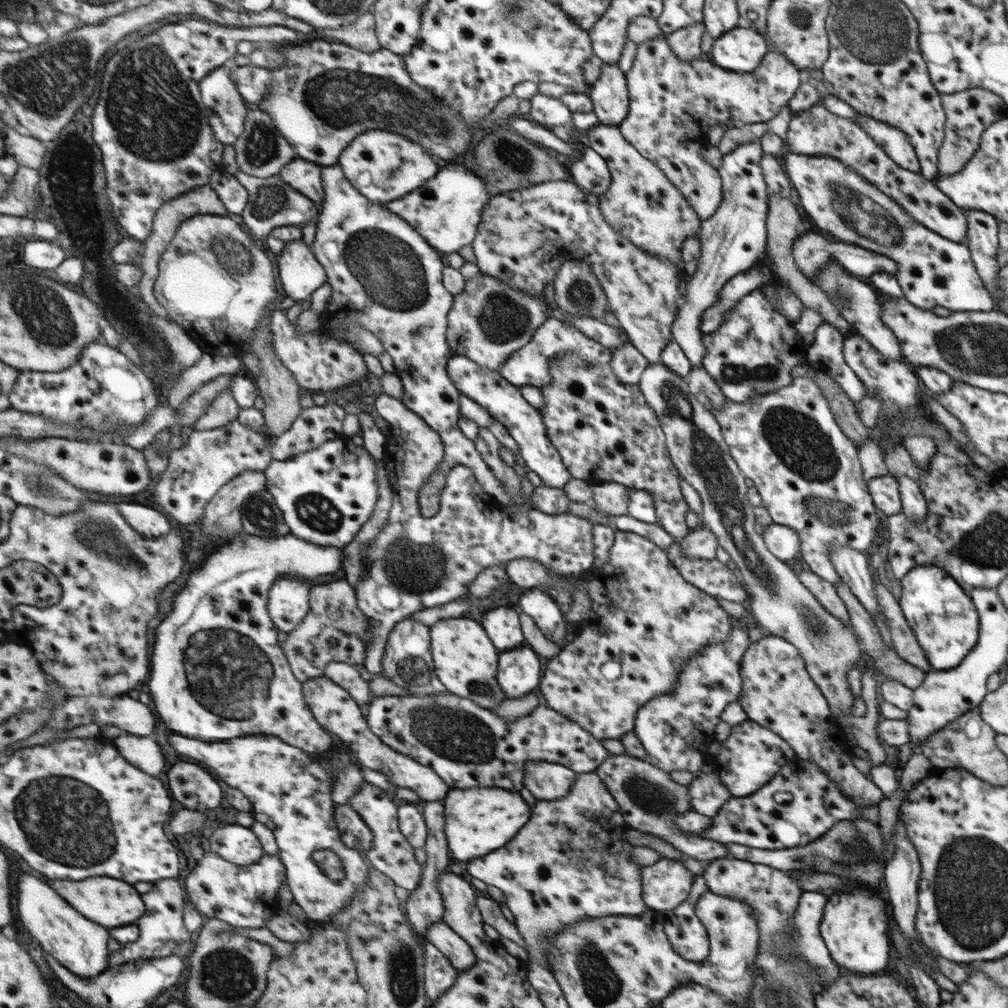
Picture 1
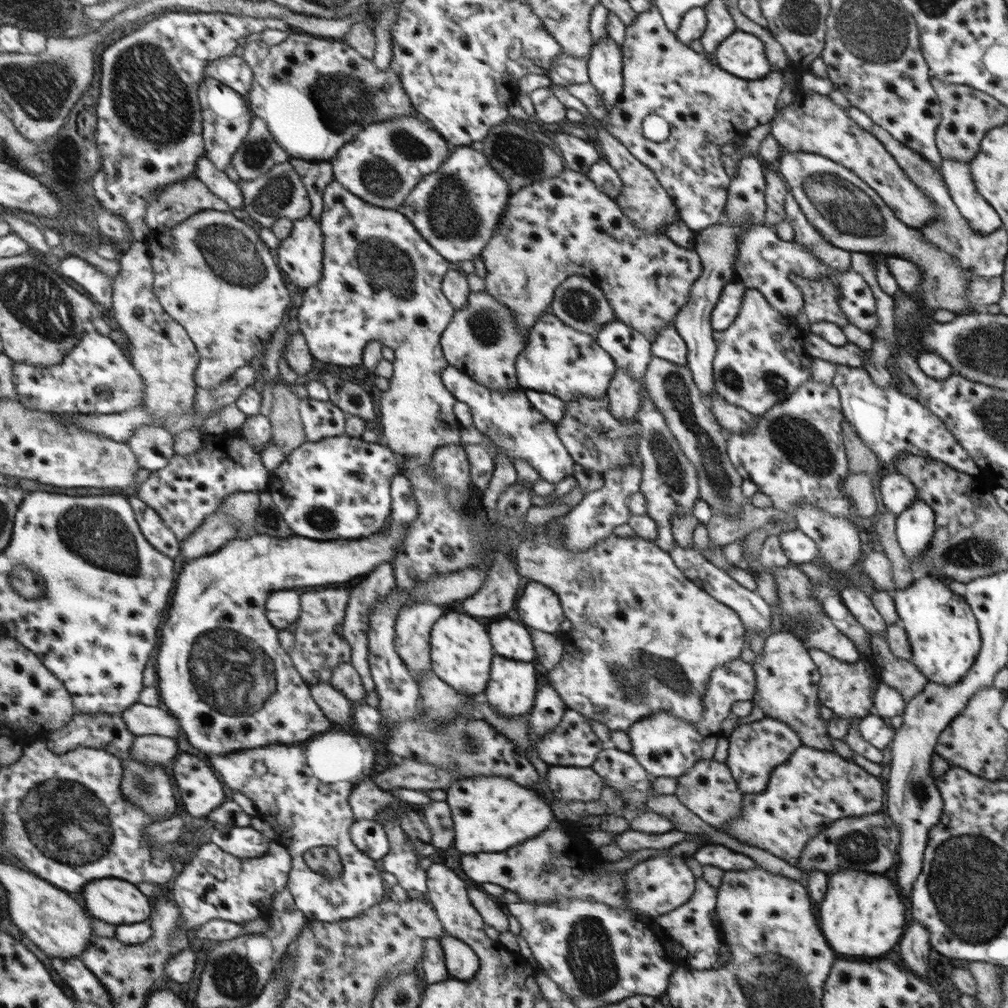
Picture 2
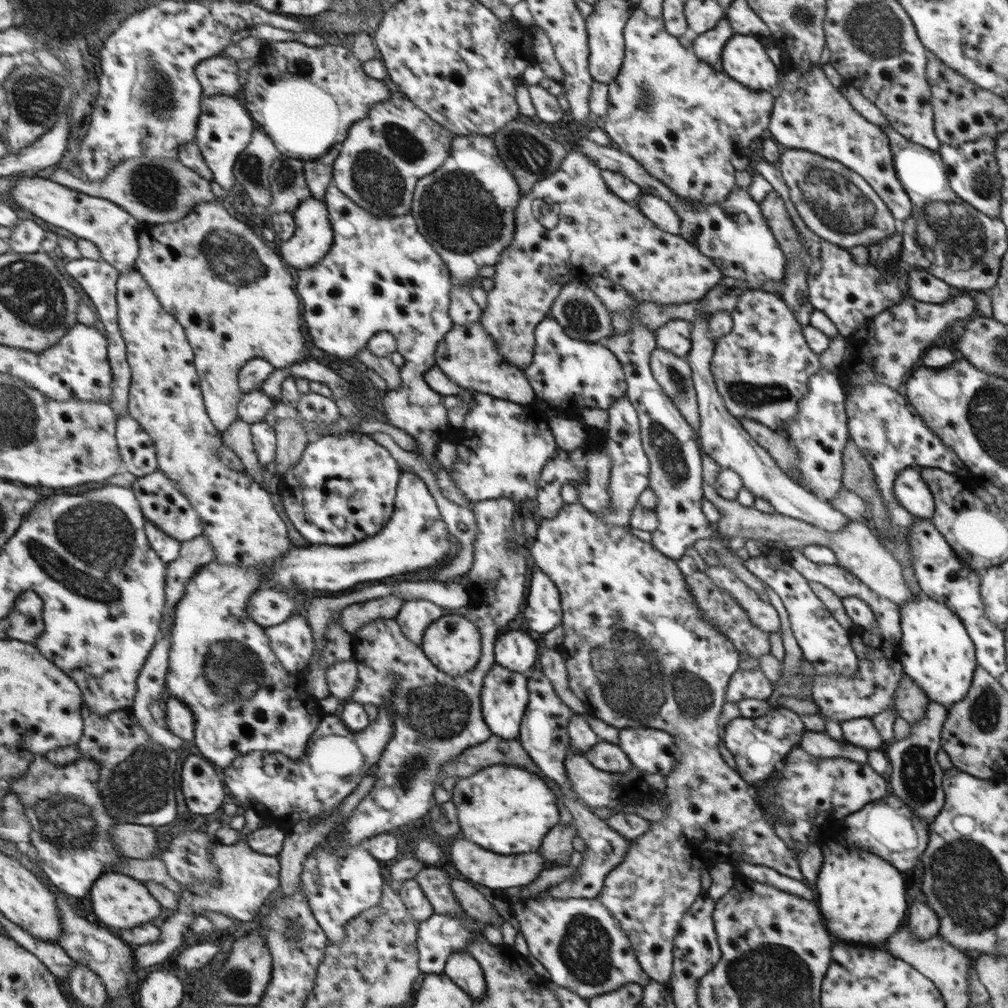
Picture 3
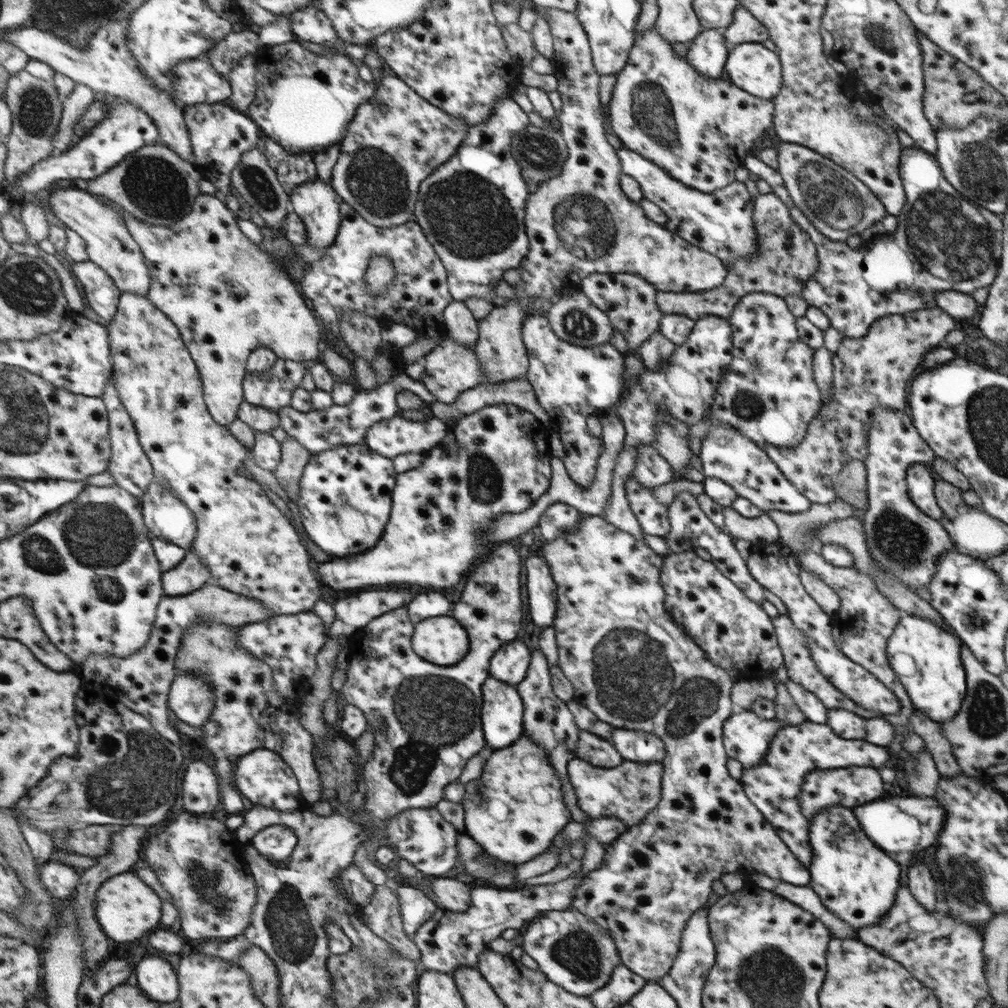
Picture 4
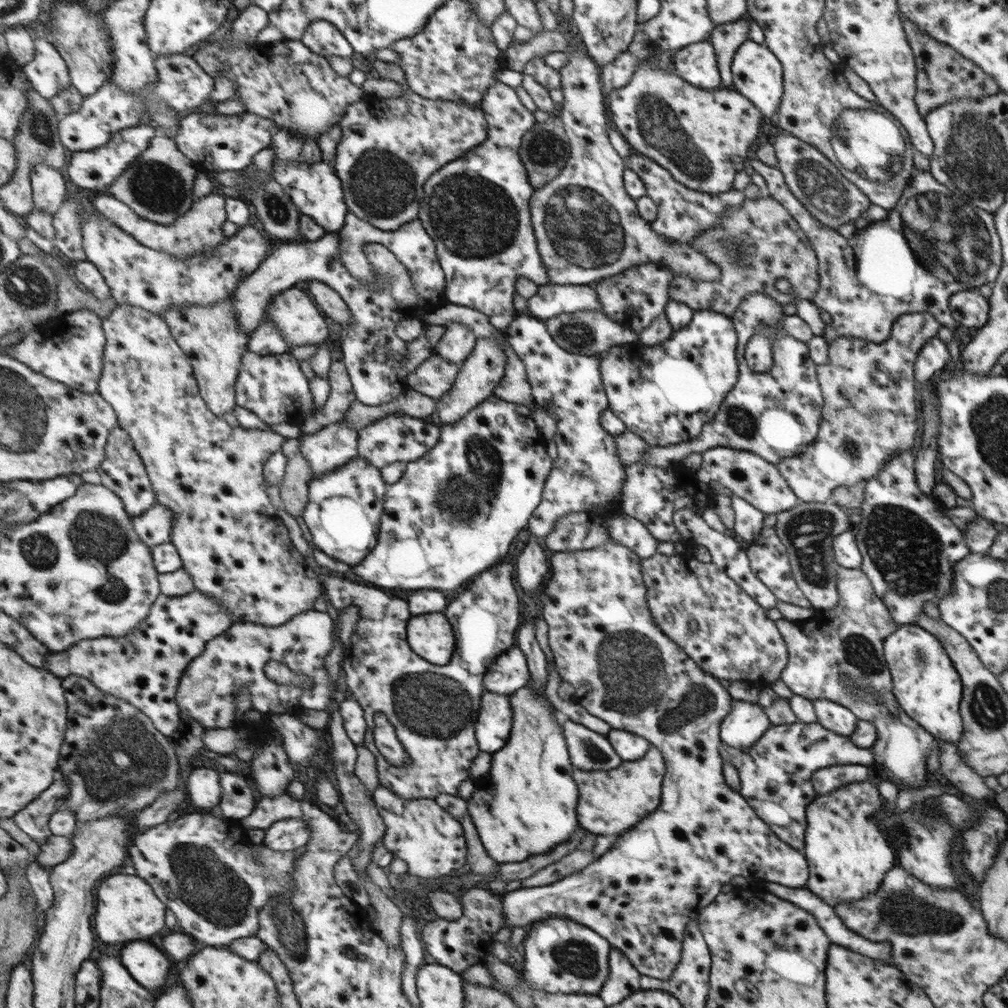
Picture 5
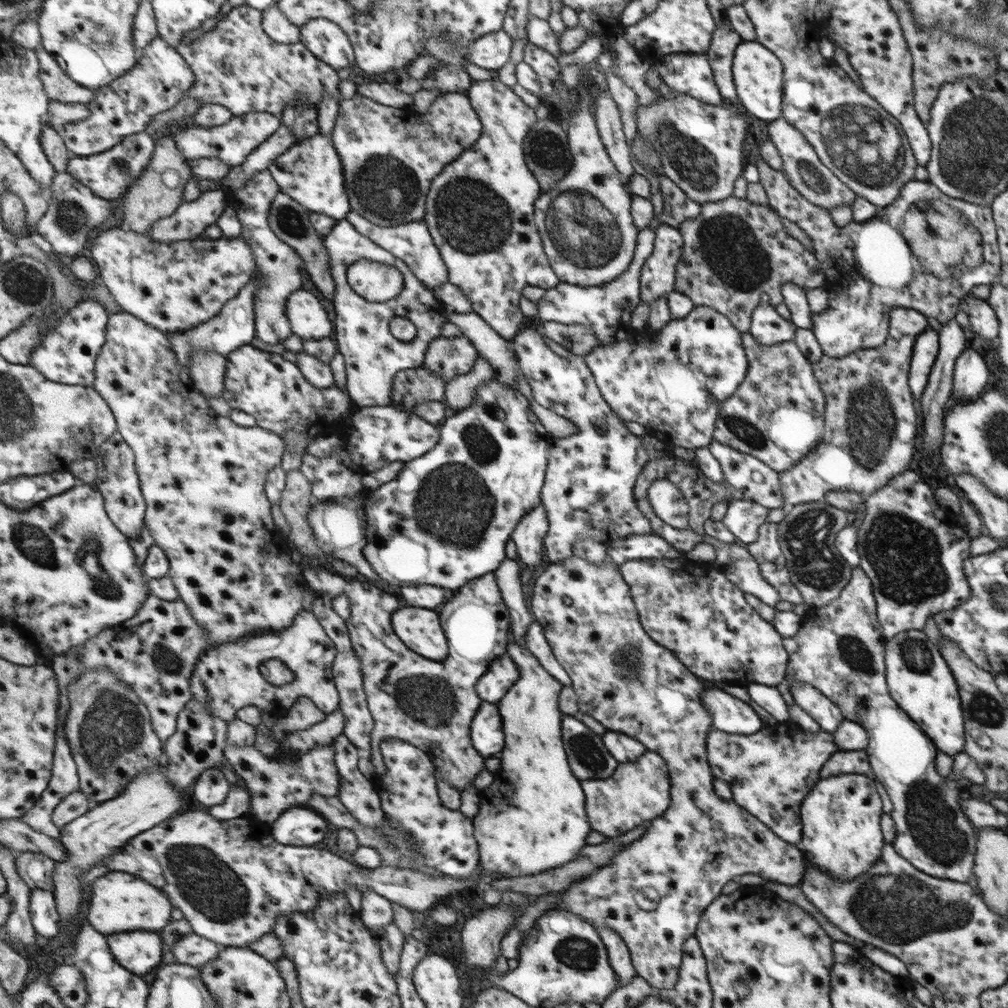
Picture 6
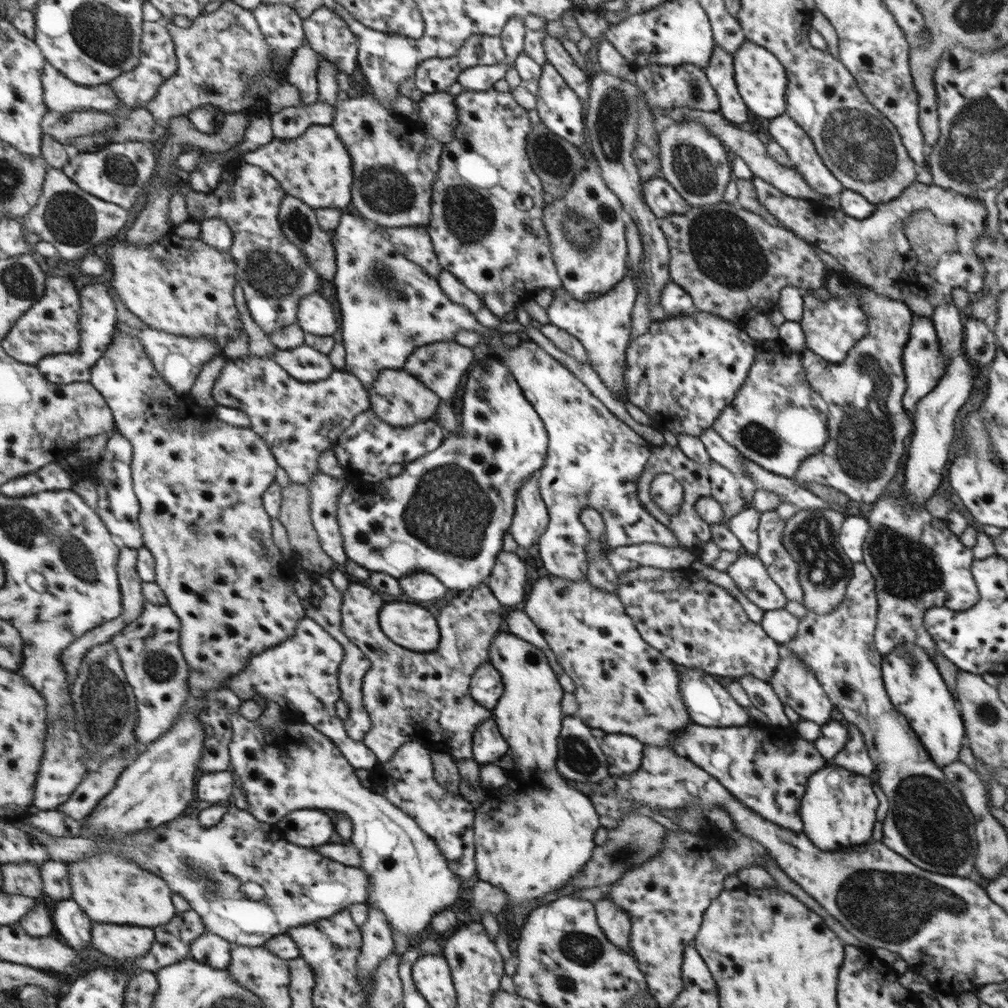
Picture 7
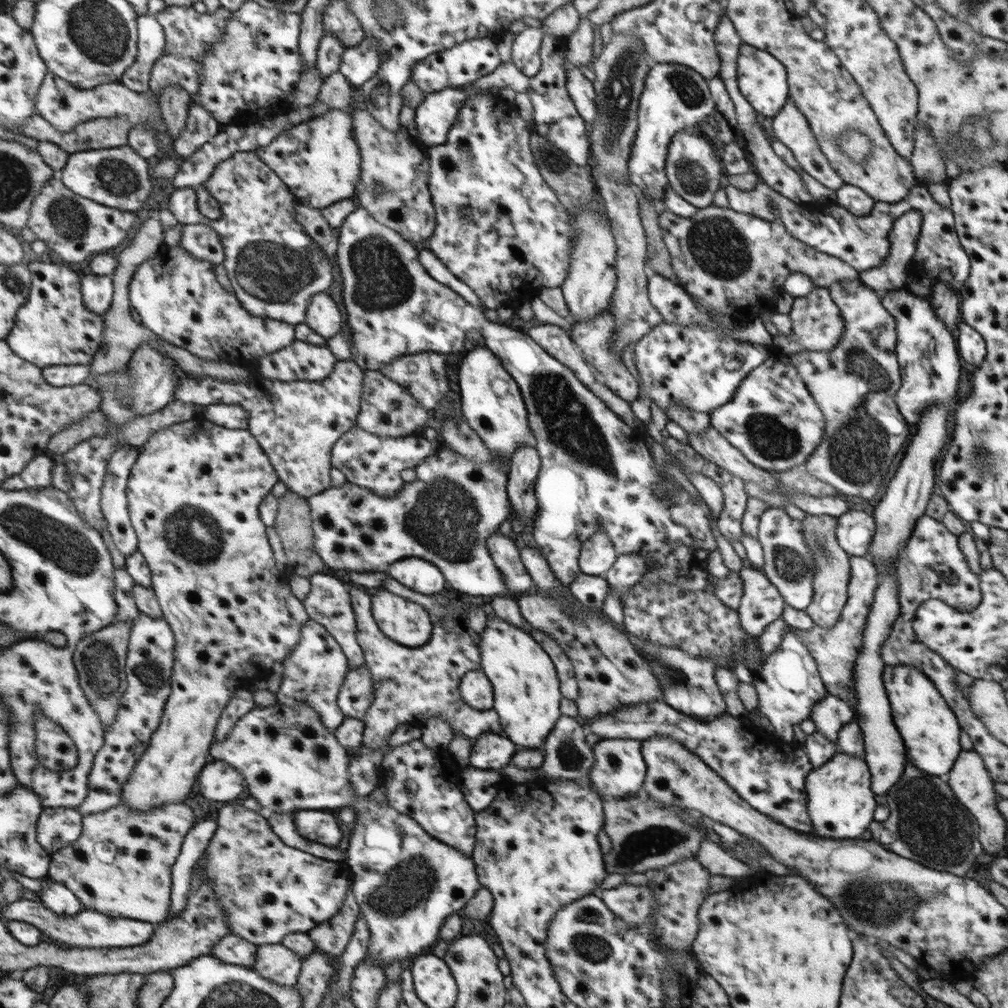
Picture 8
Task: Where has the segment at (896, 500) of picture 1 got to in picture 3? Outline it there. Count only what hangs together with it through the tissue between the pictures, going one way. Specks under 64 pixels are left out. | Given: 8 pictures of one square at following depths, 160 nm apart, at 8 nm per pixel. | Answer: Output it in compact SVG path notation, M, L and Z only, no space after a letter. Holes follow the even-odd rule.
M917 468L901 470L895 481L894 492L900 506L913 516L931 520L935 510L934 499Z

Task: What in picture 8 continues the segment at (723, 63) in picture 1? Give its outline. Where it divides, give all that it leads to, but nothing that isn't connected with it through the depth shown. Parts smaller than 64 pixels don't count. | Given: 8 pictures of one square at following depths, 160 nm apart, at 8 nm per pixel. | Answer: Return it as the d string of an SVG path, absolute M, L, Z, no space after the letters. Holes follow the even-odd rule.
M742 43L736 58L736 83L743 98L759 115L762 121L775 116L788 100L786 70L771 52L759 50L757 47Z

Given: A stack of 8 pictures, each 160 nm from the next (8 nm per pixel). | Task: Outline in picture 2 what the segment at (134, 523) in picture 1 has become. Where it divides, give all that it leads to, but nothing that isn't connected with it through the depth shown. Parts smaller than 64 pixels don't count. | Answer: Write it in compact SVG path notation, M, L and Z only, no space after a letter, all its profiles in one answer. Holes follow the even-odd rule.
M131 493L130 502L136 511L136 519L140 529L148 541L156 546L164 555L175 558L182 550L181 540L166 525L164 518L146 502Z

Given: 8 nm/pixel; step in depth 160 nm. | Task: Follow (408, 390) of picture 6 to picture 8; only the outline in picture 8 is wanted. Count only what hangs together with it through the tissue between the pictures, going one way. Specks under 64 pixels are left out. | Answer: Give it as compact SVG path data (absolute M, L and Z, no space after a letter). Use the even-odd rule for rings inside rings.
M368 370L365 373L364 398L361 405L361 414L356 422L357 425L378 437L389 436L391 438L413 434L423 427L430 412L419 406L407 389L388 379L379 371Z

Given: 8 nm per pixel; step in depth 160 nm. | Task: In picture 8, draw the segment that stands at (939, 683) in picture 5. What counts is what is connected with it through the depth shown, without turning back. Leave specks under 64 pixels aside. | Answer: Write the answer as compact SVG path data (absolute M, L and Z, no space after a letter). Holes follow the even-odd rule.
M911 665L885 666L882 679L891 704L892 719L903 740L908 764L927 774L943 778L959 757L959 726L951 707L931 679Z

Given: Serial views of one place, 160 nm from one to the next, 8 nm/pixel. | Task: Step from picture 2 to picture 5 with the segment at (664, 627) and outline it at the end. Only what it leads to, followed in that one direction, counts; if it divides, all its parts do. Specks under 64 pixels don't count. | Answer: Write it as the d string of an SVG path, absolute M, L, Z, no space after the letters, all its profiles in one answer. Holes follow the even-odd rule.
M607 539L599 546L587 550L572 550L572 551L554 551L550 555L552 573L549 575L549 580L545 582L543 592L539 592L539 602L541 602L542 610L538 617L541 617L548 626L548 645L553 655L554 667L557 675L562 681L567 682L574 688L574 700L577 704L592 716L603 720L610 729L628 731L631 734L641 735L641 738L648 739L651 743L651 748L660 751L660 754L665 760L667 773L663 778L663 786L661 786L660 806L647 814L640 822L637 822L632 829L629 829L621 835L613 838L610 848L593 860L585 869L578 870L572 875L563 877L560 881L552 882L551 884L512 890L504 892L501 896L502 911L504 914L504 926L502 927L526 927L533 921L547 918L549 916L564 916L572 919L573 922L581 923L583 926L589 927L596 931L598 935L608 939L611 946L618 948L628 957L629 963L636 968L643 976L650 976L654 979L666 981L669 975L675 970L677 962L680 960L680 948L682 941L682 932L685 925L691 920L698 922L697 915L702 908L713 902L718 894L725 894L725 884L736 876L744 876L748 878L761 878L761 880L776 882L786 887L805 887L808 882L808 863L804 855L794 847L790 847L782 839L773 834L767 823L759 818L756 811L748 805L748 801L738 792L727 786L723 780L722 762L723 757L720 755L720 726L728 715L732 703L729 694L725 692L725 688L719 684L719 680L715 680L712 675L708 675L696 662L690 658L685 651L677 646L676 642L668 637L656 625L652 619L651 613L647 608L645 593L646 588L643 584L643 579L640 571L640 559L629 547L623 546L615 542L613 539Z

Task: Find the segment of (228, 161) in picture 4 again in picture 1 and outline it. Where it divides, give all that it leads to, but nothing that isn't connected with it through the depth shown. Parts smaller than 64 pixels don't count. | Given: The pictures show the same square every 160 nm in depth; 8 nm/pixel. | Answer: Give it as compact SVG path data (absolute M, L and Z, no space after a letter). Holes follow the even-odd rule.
M232 63L220 66L212 73L209 73L207 77L201 81L201 92L203 102L211 112L209 117L210 123L213 125L214 133L217 140L224 145L234 145L238 138L243 134L246 127L247 113L251 109L251 105L243 98L237 81L232 79L232 67L235 67Z

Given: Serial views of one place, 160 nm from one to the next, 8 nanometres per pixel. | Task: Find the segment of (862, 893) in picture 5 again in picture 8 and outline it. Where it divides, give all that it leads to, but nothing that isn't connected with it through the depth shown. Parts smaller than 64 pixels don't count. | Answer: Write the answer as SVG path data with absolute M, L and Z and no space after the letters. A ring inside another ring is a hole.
M837 752L821 767L811 768L804 780L806 792L805 808L812 816L815 836L833 839L857 839L871 824L873 808L877 806L873 798L871 774L863 759Z

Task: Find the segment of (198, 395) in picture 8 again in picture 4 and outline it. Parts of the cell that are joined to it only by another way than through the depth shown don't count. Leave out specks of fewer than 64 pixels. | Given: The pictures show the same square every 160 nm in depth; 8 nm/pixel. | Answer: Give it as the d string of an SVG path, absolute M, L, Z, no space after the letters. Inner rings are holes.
M279 358L267 372L249 372L244 380L244 400L279 412L291 404L293 390L307 374L302 362Z

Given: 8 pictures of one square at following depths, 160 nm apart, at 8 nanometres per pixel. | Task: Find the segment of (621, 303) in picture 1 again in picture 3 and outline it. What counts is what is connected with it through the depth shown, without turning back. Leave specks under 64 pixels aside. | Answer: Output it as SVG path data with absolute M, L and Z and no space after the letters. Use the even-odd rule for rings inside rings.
M578 145L578 150L573 150L571 148L569 153L566 153L553 174L550 174L546 179L535 182L530 188L530 191L520 198L520 204L517 206L517 242L513 242L513 246L508 246L508 249L505 250L505 258L501 258L501 262L496 262L494 265L495 274L493 274L492 278L493 288L486 291L486 307L480 314L479 320L484 326L484 329L488 331L489 338L496 344L496 348L500 352L500 355L503 356L509 364L516 366L522 372L532 362L532 354L535 352L536 344L534 343L533 329L549 315L552 301L555 300L557 294L559 294L561 286L564 286L571 279L584 283L590 277L601 276L607 278L607 280L613 282L613 284L621 286L625 292L634 296L638 302L654 302L655 304L685 304L686 302L697 301L701 299L710 288L723 280L723 272L720 271L720 268L718 268L708 256L697 251L688 240L681 238L679 235L668 234L667 231L661 231L651 220L645 218L643 212L641 212L639 207L634 203L629 204L618 195L613 194L604 181L603 175L601 175L602 169L603 168L597 166L595 162L592 162L592 159L588 158L587 153L581 151ZM545 198L551 200L551 204L559 205L559 208L557 208L557 210L559 210L557 224L555 224L551 230L545 230L545 228L533 218L533 208L531 208L533 200L545 200Z

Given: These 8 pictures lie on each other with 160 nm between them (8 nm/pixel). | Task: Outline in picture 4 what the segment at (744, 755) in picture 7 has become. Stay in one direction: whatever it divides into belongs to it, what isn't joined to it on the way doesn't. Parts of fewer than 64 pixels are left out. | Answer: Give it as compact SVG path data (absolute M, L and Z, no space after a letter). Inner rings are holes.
M806 721L799 726L784 726L772 738L767 756L757 767L744 768L740 776L744 793L760 810L776 834L787 844L796 858L807 868L812 862L812 847L808 841L808 820L801 813L799 798L805 776L813 769L835 769L847 766L881 768L888 759L885 747L867 741L841 738L827 724Z

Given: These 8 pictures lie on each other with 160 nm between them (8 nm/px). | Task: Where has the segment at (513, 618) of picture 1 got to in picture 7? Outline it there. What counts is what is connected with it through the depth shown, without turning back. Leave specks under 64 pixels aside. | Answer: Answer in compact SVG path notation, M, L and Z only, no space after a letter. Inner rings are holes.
M491 663L479 665L469 680L468 692L473 702L491 711L503 696L503 678Z

